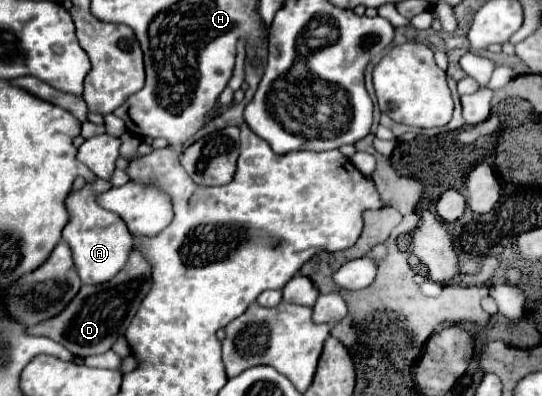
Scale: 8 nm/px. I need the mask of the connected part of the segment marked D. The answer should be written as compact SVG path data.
M134 249L128 257L128 263L116 273L116 277L100 285L82 285L72 303L68 303L68 307L64 307L60 315L54 315L52 319L38 323L36 327L30 327L28 333L50 337L80 359L102 355L114 345L118 337L124 335L124 331L132 323L142 299L150 289L150 269L152 267L148 265L148 261Z

